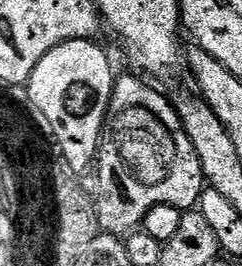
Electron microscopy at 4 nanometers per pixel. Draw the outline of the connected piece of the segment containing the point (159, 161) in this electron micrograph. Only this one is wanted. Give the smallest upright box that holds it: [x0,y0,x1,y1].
[94,82,205,236]

